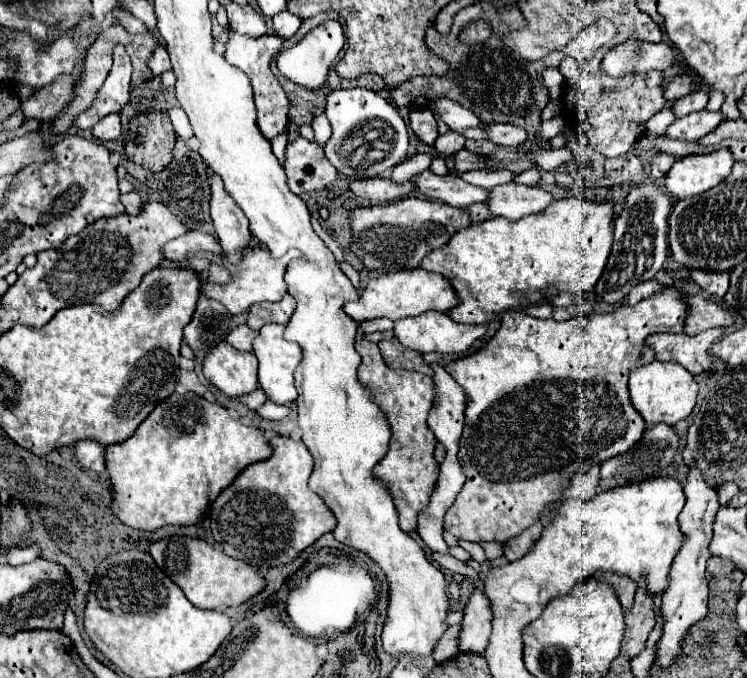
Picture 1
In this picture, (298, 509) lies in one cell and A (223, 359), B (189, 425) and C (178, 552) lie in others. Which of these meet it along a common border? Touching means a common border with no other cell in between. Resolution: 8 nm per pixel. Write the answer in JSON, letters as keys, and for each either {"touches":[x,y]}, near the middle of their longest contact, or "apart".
{"A":"apart","B":{"touches":[241,472]},"C":{"touches":[236,557]}}

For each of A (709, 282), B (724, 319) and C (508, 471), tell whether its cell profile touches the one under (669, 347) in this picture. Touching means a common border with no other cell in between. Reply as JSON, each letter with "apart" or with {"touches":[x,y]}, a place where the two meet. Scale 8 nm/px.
{"A":"apart","B":{"touches":[697,333]},"C":{"touches":[656,333]}}

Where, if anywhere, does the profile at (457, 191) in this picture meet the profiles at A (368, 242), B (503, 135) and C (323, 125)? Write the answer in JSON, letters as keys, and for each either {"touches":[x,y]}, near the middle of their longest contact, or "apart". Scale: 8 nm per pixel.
{"A":{"touches":[442,201]},"B":"apart","C":"apart"}

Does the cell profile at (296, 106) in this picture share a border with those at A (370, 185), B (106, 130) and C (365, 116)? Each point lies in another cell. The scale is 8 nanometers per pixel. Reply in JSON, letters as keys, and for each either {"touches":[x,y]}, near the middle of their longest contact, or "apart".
{"A":"apart","B":"apart","C":{"touches":[329,94]}}

